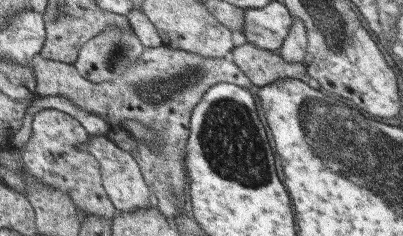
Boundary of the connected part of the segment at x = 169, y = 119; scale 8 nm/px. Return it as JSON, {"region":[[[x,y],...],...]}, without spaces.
{"region":[[[164,45],[146,48],[137,62],[129,65],[129,69],[114,81],[94,83],[80,75],[72,63],[42,59],[38,54],[29,62],[29,67],[35,75],[37,97],[66,96],[73,104],[100,116],[113,128],[121,127],[120,123],[129,119],[151,129],[151,145],[129,134],[138,148],[137,152],[130,155],[136,160],[155,205],[174,219],[182,212],[182,191],[186,191],[186,179],[190,179],[186,171],[186,138],[189,137],[189,119],[194,107],[214,84],[251,86],[249,78],[231,62],[229,56],[204,58]]]}

